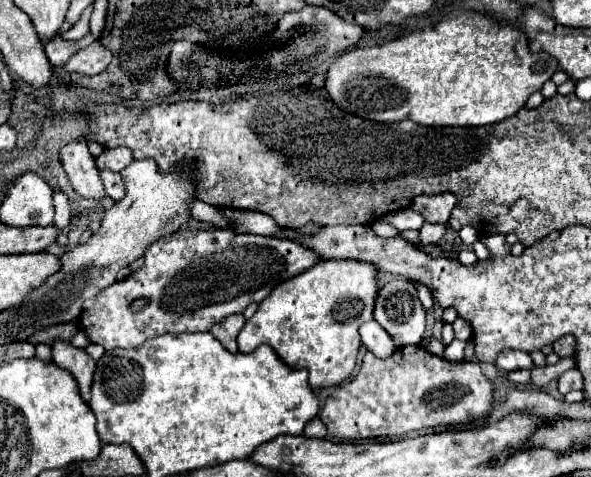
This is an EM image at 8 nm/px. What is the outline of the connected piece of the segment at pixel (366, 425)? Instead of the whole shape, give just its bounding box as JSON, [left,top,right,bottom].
[318,346,494,442]

